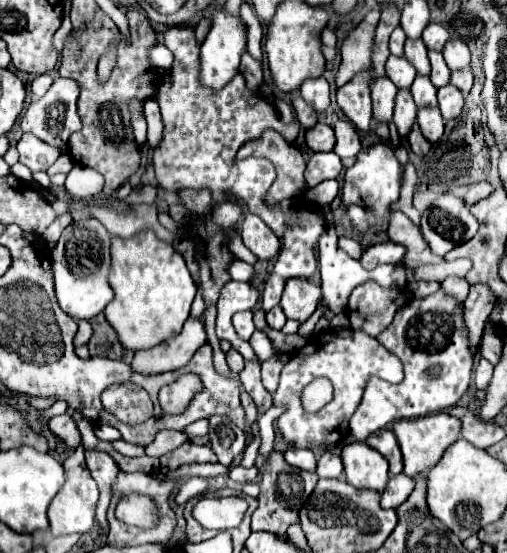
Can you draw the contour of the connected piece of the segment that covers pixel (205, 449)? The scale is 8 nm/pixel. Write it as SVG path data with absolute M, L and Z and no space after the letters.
M186 442L174 452L160 458L160 464L172 470L176 470L182 464L192 464L192 462L216 462L216 454L210 446L198 446L194 442Z

